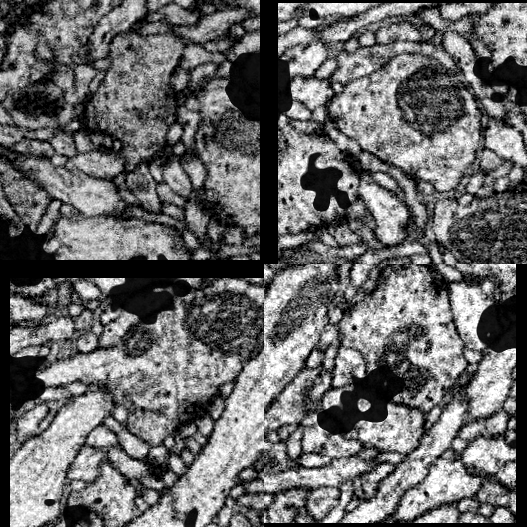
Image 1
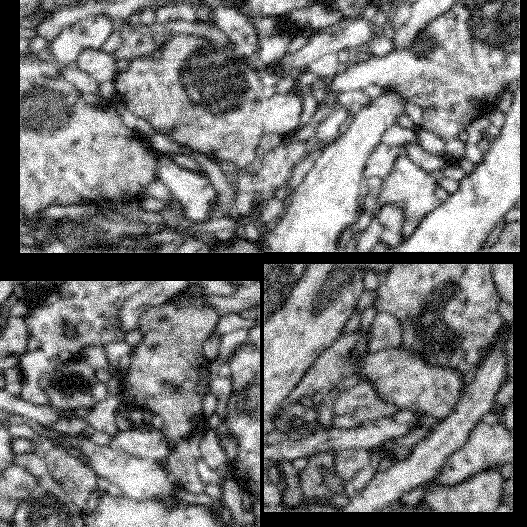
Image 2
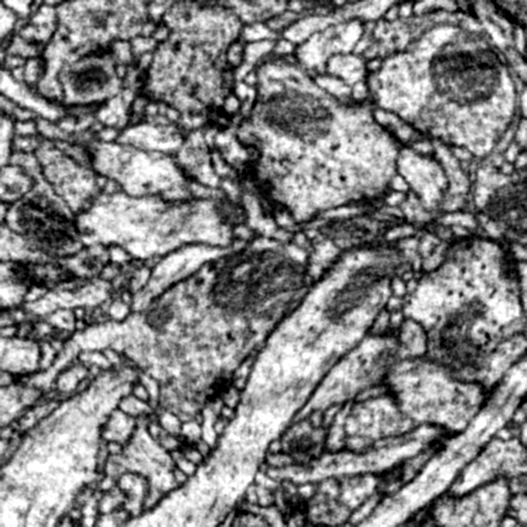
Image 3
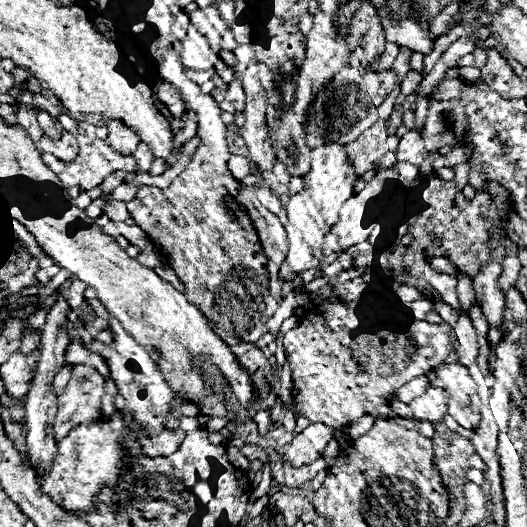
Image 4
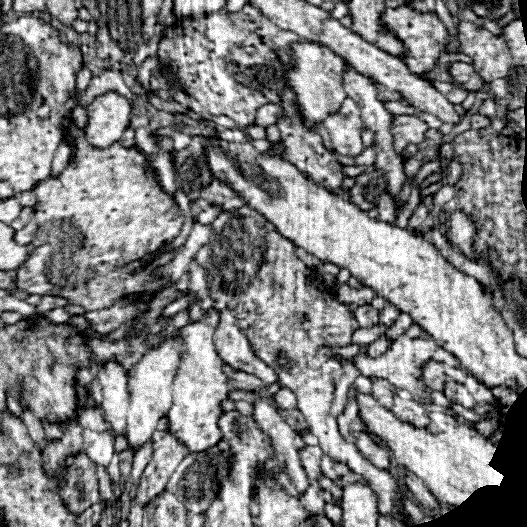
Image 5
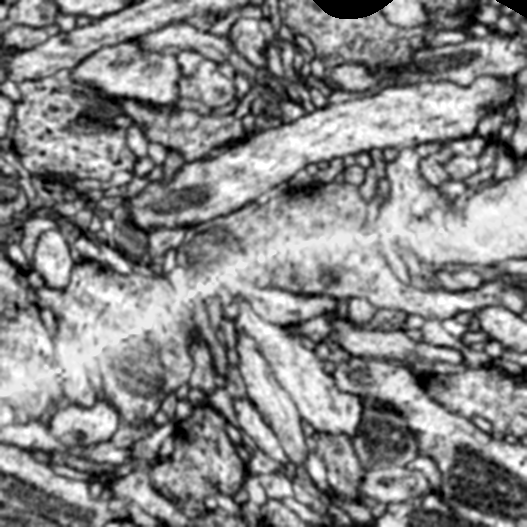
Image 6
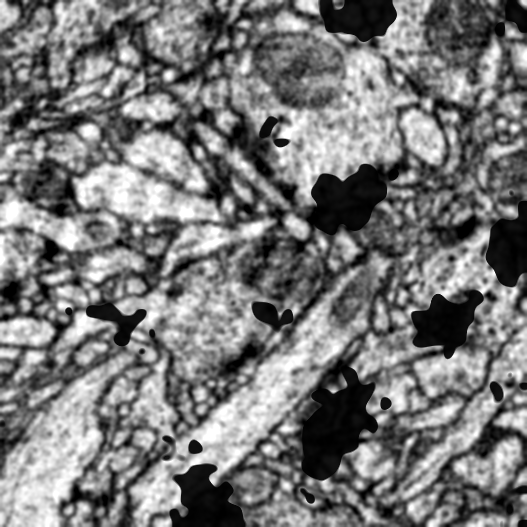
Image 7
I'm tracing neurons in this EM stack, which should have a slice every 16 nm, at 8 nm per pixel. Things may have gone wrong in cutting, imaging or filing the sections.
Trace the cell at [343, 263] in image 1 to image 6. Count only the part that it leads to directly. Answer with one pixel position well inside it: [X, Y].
[200, 191]

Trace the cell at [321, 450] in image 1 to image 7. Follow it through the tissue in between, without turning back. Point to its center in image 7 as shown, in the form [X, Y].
[400, 395]

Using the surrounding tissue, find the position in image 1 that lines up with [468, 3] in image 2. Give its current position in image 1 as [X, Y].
[187, 301]

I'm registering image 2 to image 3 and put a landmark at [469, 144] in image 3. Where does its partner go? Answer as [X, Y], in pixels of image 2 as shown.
[230, 155]

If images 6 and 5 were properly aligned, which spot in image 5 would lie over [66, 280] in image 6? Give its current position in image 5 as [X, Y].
[103, 144]

